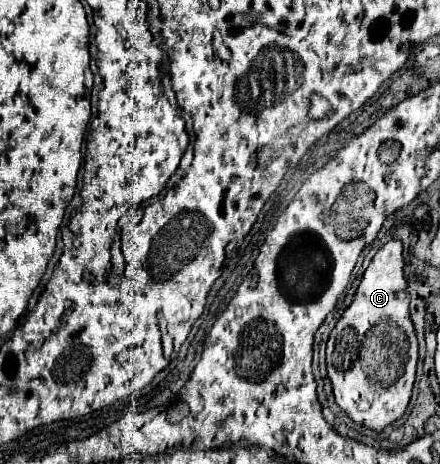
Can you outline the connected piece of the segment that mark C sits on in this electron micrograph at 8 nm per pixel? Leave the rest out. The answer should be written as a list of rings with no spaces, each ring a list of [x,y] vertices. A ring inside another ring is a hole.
[[[390,239],[370,261],[354,301],[326,343],[326,365],[336,405],[352,421],[372,431],[382,431],[404,415],[416,381],[418,341],[408,313],[410,297],[402,269],[402,241]]]

